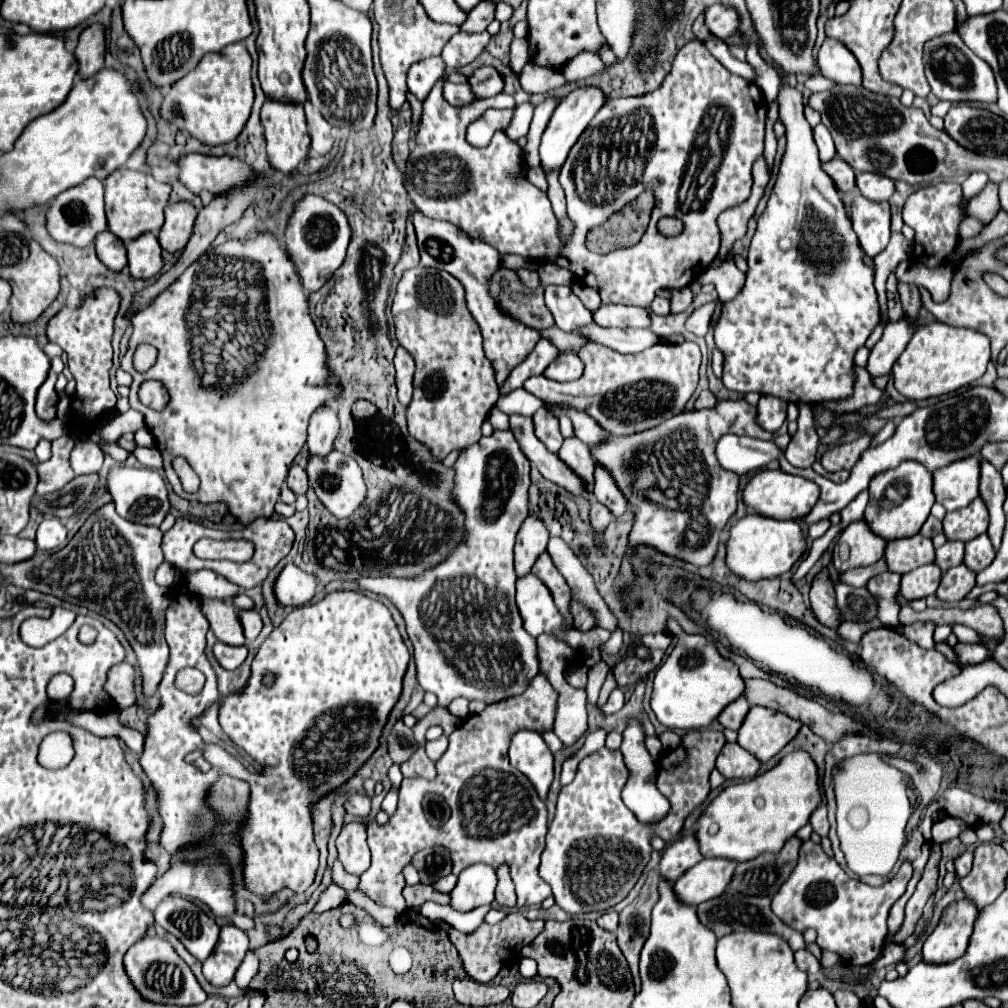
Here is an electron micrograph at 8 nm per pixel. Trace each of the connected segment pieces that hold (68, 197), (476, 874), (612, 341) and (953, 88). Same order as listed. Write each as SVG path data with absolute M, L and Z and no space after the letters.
M95 176L59 194L53 200L51 208L47 210L47 232L59 244L85 248L95 242L95 236L99 232L105 232L105 230L107 230L107 218L105 218L105 208L103 208L103 182Z
M471 864L459 874L455 888L451 890L451 906L459 912L469 912L493 902L497 886L497 874L487 864Z
M591 324L591 326L581 328L579 334L587 336L591 342L605 344L621 354L637 354L661 342L657 334L653 334L651 330L641 330L641 328L621 330L621 328L601 328L597 324Z
M949 32L947 36L937 36L935 40L929 40L923 48L923 64L925 64L925 76L929 80L929 86L939 100L949 100L953 104L997 100L995 78L989 64L985 60L979 60L979 56L975 56L963 44L957 32Z

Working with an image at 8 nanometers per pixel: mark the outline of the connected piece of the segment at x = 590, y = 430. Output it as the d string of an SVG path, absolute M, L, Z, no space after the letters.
M563 404L553 406L553 408L557 410L559 416L567 416L573 422L575 436L583 440L587 446L599 444L599 440L607 440L607 436L611 436L611 432L603 432L603 428L599 428L599 424L595 424L595 420L587 416L587 412L579 412L575 408L563 408Z

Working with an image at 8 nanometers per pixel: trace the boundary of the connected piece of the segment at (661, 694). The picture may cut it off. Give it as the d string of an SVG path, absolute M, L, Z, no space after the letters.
M669 620L669 632L677 636L677 646L655 672L651 708L657 720L671 730L699 730L709 726L721 710L743 694L743 678L731 660L725 660L715 644L703 636L685 634L675 620Z

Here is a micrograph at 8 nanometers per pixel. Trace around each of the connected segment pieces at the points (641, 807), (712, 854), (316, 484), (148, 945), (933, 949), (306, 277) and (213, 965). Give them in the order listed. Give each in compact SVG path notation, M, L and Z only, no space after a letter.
M631 720L627 730L623 732L623 744L621 744L621 752L625 756L625 762L627 762L627 768L631 772L631 780L627 782L627 786L623 788L623 802L627 808L631 808L631 812L641 820L641 822L657 822L661 820L667 812L669 812L669 802L661 796L661 792L655 788L655 770L657 770L657 764L655 760L651 758L651 754L645 750L645 732L643 728L639 726L637 720Z
M801 750L787 754L775 768L767 770L761 776L755 776L753 780L727 786L717 798L711 800L711 804L703 810L695 826L695 840L699 844L699 852L703 854L703 858L727 858L735 862L753 860L763 852L779 852L785 840L795 836L795 832L809 822L809 816L819 806L819 802L821 794L817 784L815 762L807 752Z
M333 450L329 456L325 458L317 458L313 456L309 462L307 462L307 474L309 474L309 482L317 494L317 498L321 500L321 504L335 516L335 518L351 518L355 510L359 510L365 500L367 500L367 484L363 480L363 472L359 468L359 464Z
M141 938L137 940L123 958L125 972L135 986L135 990L153 1004L169 1006L195 1006L201 1004L207 994L199 986L191 968L177 956L173 946L163 938Z
M959 900L945 908L941 922L925 938L923 962L945 964L957 960L965 952L965 944L973 932L977 908L971 900Z
M305 194L295 204L295 210L287 220L285 244L307 292L319 290L343 264L349 240L351 240L351 228L347 222L347 214L333 202L315 194Z
M223 926L213 954L203 962L203 976L213 986L227 986L233 982L243 956L249 950L247 934L237 926Z

